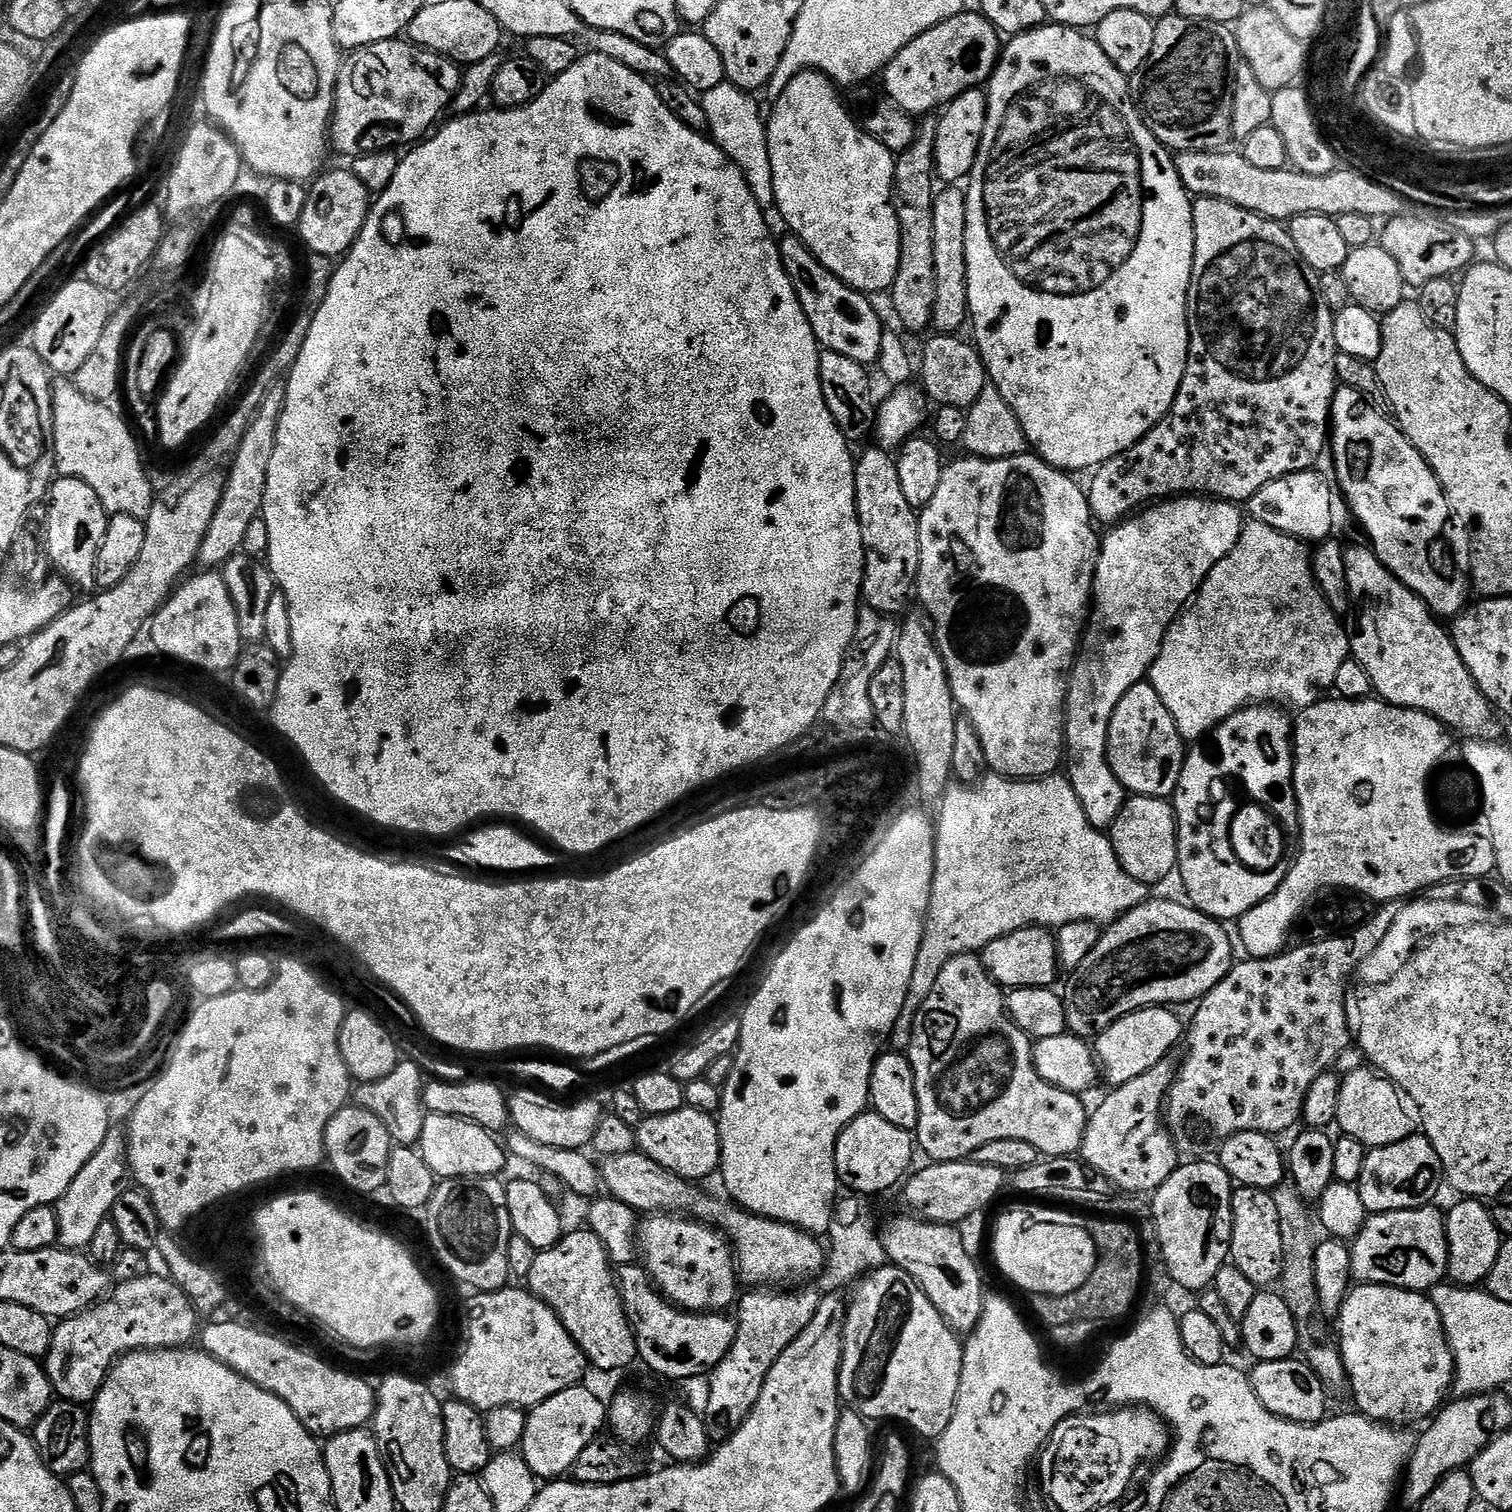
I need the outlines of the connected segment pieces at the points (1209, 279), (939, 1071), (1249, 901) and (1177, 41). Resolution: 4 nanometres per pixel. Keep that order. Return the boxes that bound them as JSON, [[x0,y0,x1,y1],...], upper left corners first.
[[1087,197,1338,526],[906,955,1089,1164],[1174,703,1295,922],[1130,14,1236,153]]

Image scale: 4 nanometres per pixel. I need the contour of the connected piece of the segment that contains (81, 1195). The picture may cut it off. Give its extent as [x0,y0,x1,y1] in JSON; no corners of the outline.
[54,1127,129,1250]

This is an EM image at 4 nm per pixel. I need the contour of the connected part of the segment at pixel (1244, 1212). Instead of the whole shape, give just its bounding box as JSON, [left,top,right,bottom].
[1230,1187,1283,1286]

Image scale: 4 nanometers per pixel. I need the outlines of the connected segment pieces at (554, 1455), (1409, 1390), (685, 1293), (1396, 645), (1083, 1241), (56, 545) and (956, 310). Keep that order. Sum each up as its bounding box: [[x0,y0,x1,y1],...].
[[522,1386,606,1482],[1338,1284,1454,1426],[638,1214,738,1312],[1344,542,1494,738],[992,1207,1096,1296],[42,476,109,589],[932,186,969,334]]

